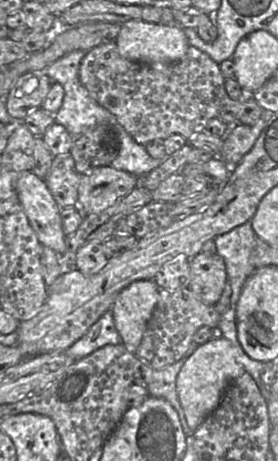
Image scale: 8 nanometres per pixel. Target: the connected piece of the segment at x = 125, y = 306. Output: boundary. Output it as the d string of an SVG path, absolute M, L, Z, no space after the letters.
M137 280L117 295L111 307L121 343L131 353L135 354L141 343L158 296L154 280Z

